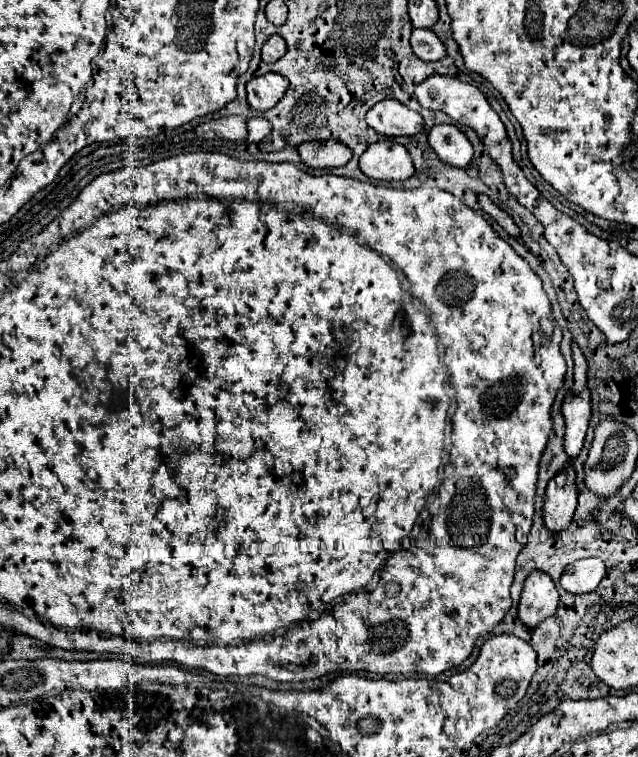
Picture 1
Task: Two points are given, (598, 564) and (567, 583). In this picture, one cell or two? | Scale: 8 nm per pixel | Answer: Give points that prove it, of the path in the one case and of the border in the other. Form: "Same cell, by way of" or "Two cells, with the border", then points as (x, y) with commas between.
Same cell, by way of (582, 575)

